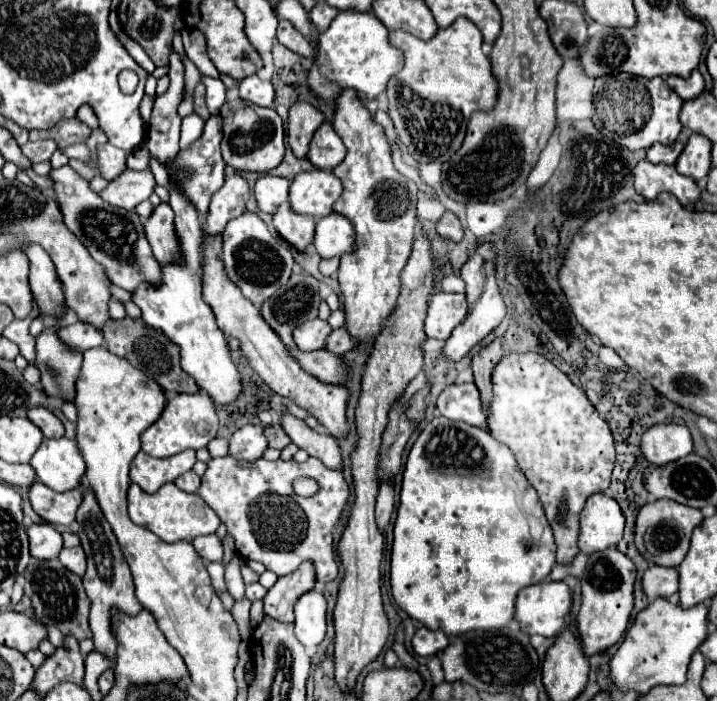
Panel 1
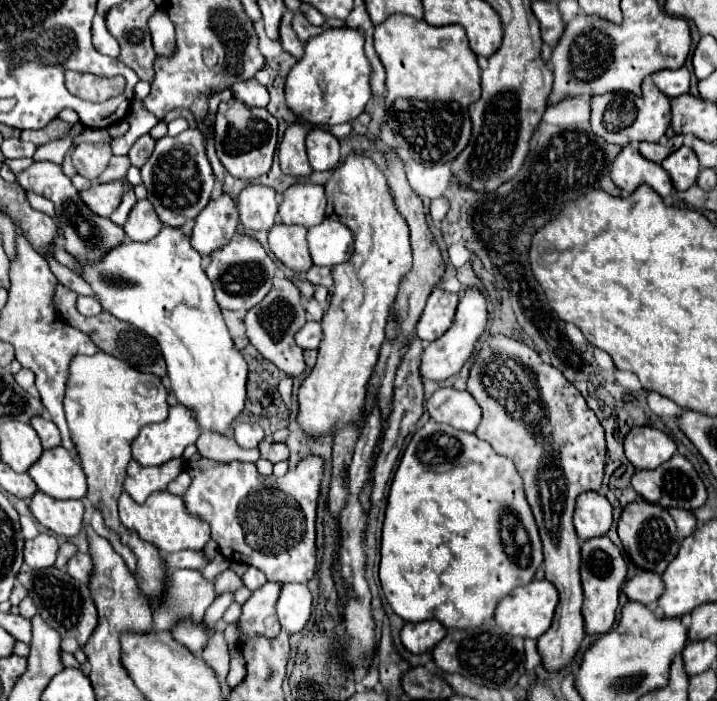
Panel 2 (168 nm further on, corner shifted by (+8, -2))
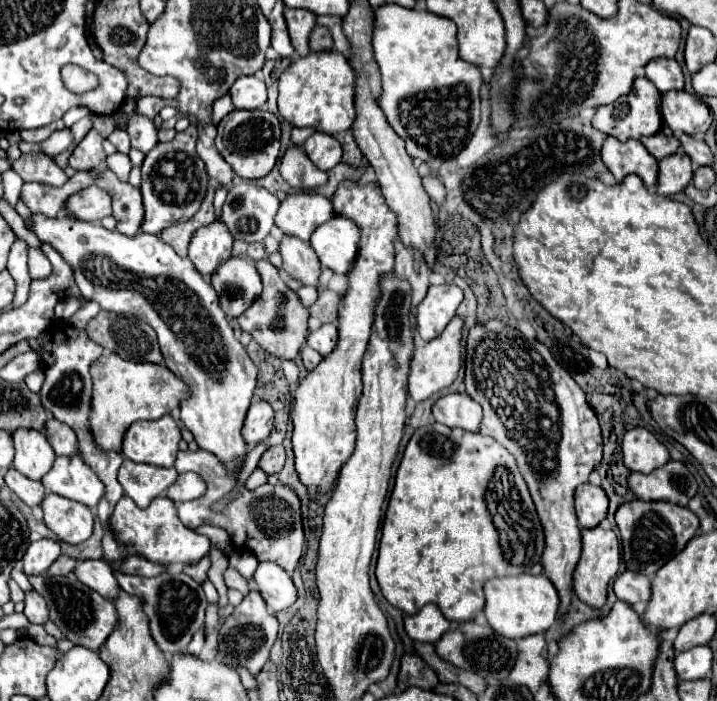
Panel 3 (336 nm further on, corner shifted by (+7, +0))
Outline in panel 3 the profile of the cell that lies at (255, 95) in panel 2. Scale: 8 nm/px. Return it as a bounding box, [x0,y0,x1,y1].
[229,76,267,110]

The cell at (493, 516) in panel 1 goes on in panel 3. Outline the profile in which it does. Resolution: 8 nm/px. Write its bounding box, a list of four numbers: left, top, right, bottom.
[375,422,545,622]

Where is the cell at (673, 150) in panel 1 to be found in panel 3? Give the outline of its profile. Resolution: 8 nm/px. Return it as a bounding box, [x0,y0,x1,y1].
[641,134,677,160]

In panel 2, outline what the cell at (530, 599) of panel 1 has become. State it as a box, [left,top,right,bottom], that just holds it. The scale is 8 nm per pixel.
[496,580,558,638]

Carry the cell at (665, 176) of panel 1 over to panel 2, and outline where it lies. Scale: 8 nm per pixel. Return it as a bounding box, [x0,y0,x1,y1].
[612,144,674,198]

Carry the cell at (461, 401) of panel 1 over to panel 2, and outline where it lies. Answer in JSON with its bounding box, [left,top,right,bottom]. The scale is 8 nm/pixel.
[426,388,480,432]

